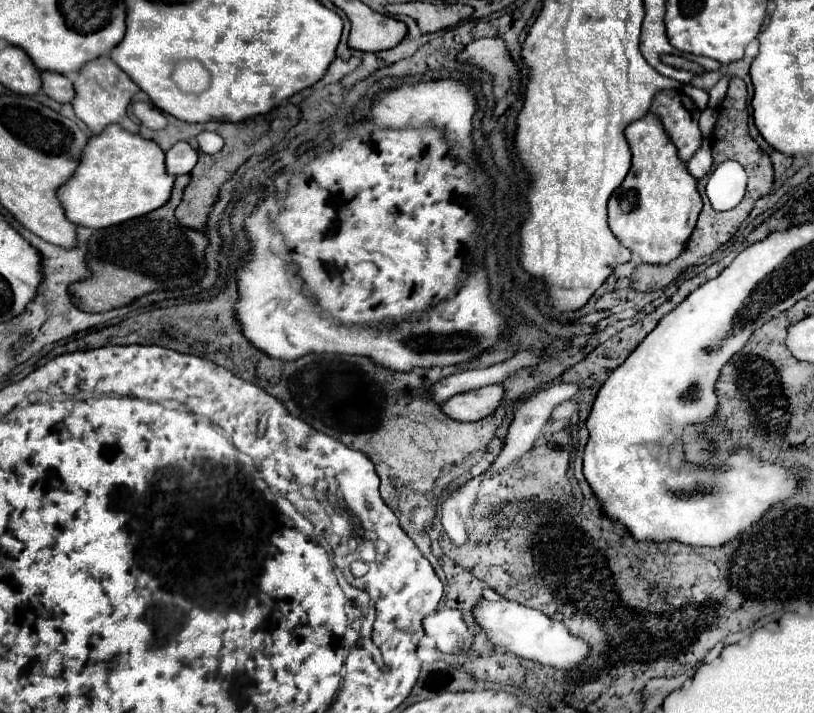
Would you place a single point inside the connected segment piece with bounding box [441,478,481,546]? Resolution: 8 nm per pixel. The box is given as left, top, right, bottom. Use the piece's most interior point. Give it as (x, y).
(456, 510)

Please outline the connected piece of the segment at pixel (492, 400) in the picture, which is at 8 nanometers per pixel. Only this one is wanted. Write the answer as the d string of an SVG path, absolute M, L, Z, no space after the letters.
M495 384L495 386L485 386L479 390L457 394L447 402L443 402L443 410L453 420L473 422L493 414L503 402L503 398L505 398L505 388L501 384Z

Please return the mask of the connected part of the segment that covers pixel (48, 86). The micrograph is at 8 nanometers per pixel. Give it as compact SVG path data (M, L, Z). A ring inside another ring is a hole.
M41 72L41 78L43 78L43 92L61 102L61 104L67 104L75 98L75 88L73 88L73 82L63 76L63 74L55 74L55 72Z

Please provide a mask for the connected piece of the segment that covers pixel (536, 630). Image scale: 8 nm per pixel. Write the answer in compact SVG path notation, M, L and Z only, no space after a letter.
M483 600L481 606L477 606L475 610L475 620L481 624L495 646L505 648L525 660L533 660L541 666L549 666L555 670L573 670L585 664L591 656L591 646L585 644L583 638L573 636L563 622L547 618L543 612L521 606L517 602Z

